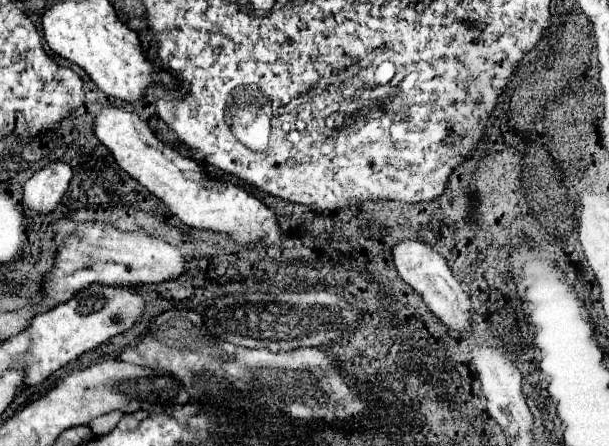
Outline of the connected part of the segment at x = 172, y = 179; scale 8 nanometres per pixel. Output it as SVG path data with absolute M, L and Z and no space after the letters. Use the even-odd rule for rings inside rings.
M107 103L93 117L93 133L113 153L117 163L153 195L157 195L175 215L179 215L185 225L225 231L243 245L255 245L259 241L269 245L279 241L279 227L271 209L267 209L255 195L237 185L209 179L193 159L181 157L163 145L137 113Z

